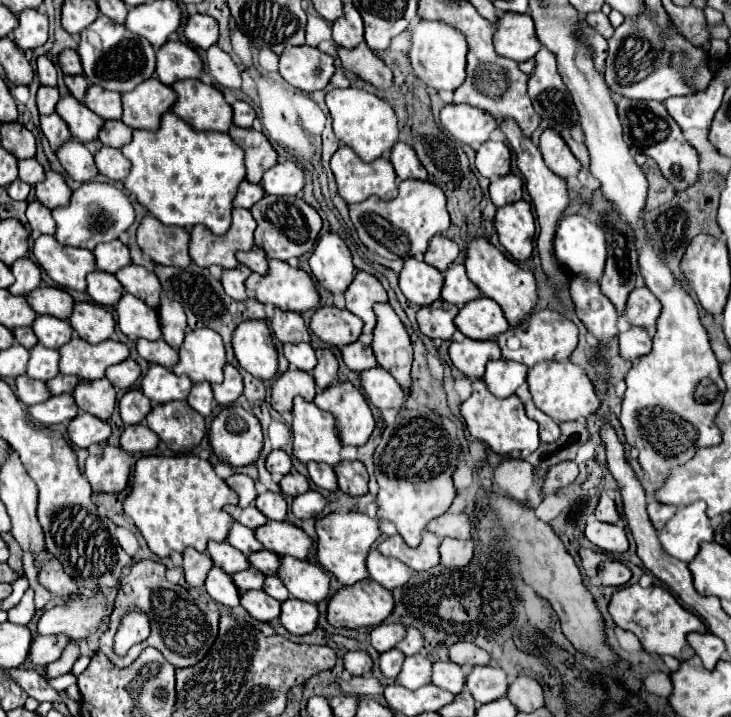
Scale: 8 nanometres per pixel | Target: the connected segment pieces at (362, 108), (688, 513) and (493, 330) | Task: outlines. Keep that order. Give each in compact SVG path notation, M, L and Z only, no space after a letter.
M356 87L332 89L326 95L326 105L334 119L336 137L340 139L340 143L354 149L362 161L374 161L376 157L386 155L398 141L398 117L394 109L374 93Z
M696 501L688 507L680 507L676 515L658 531L662 549L668 555L684 563L690 563L696 557L700 543L712 541L714 529L704 511L706 511L704 501Z
M478 297L466 303L456 315L454 325L468 339L492 339L494 335L500 335L510 329L498 303L488 297Z

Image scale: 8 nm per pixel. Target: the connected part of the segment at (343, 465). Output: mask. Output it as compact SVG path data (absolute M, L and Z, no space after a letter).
M340 461L334 467L334 473L338 477L338 487L352 497L366 495L368 493L368 471L360 461Z

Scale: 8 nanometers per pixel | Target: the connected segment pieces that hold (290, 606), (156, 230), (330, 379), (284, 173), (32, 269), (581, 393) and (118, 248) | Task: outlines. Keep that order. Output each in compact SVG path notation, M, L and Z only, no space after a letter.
M286 599L282 603L280 623L292 635L306 635L312 633L318 621L318 609L314 603L306 603L300 599Z
M146 213L138 225L136 239L142 253L146 253L154 263L172 267L186 267L190 263L188 229L162 225L156 217Z
M316 349L316 357L318 357L318 365L314 367L312 375L316 379L318 389L328 389L336 381L338 361L330 349Z
M292 161L274 165L262 177L262 189L266 191L266 195L278 195L278 197L298 195L302 187L304 187L304 173Z
M26 257L14 261L14 265L10 269L12 269L14 277L16 277L14 285L8 287L8 291L12 295L26 295L32 289L36 289L40 285L40 281L42 281L40 279L40 267L34 261L26 259Z
M544 363L534 365L528 371L528 387L532 393L534 405L544 411L548 417L552 417L556 423L562 421L578 421L586 419L590 413L594 413L600 407L600 399L594 393L594 385L588 379L588 375L574 363Z
M118 239L110 241L110 243L100 243L94 249L94 257L96 257L96 267L106 273L116 273L118 269L122 269L130 263L128 247Z

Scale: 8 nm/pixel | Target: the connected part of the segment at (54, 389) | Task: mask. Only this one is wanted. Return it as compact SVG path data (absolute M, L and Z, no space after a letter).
M58 373L56 377L52 377L48 383L48 389L52 395L60 395L60 393L72 393L72 389L78 385L78 379L74 375L62 375Z

